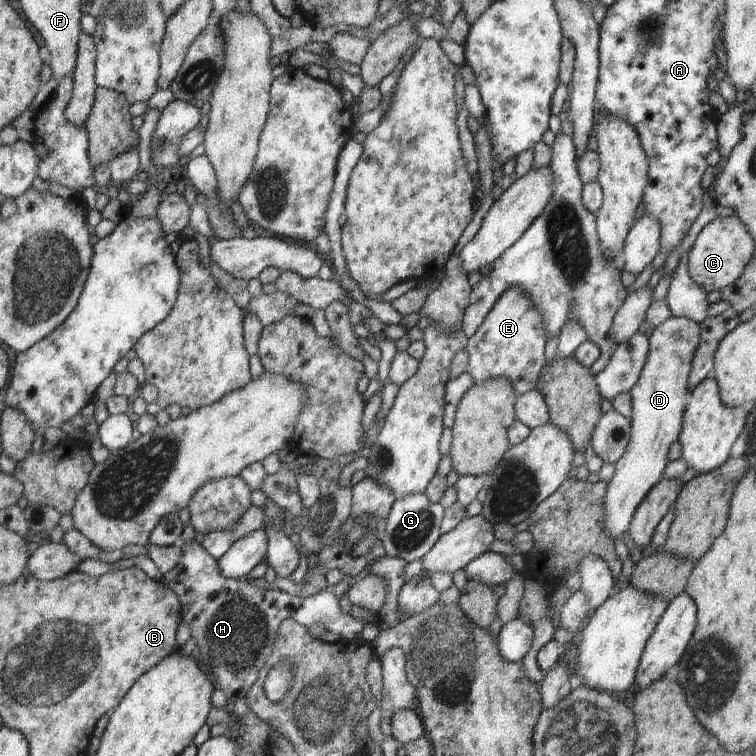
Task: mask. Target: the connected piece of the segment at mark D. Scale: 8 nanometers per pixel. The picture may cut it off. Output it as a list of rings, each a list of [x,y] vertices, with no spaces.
[[[669,317],[649,338],[649,352],[640,378],[629,394],[632,398],[631,438],[624,455],[614,465],[614,476],[606,484],[604,530],[612,542],[622,539],[640,502],[662,479],[669,463],[670,446],[678,441],[683,428],[684,395],[688,390],[690,362],[700,342],[700,326],[686,317]]]

